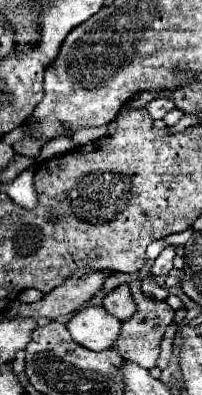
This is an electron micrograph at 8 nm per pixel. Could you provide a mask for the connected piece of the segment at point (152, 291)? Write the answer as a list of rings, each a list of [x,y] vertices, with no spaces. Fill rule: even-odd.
[[[145,278],[145,280],[141,282],[141,292],[143,292],[143,296],[153,298],[153,300],[167,300],[167,296],[169,296],[169,292],[167,292],[165,288],[161,288],[161,286],[155,282],[155,278]]]

